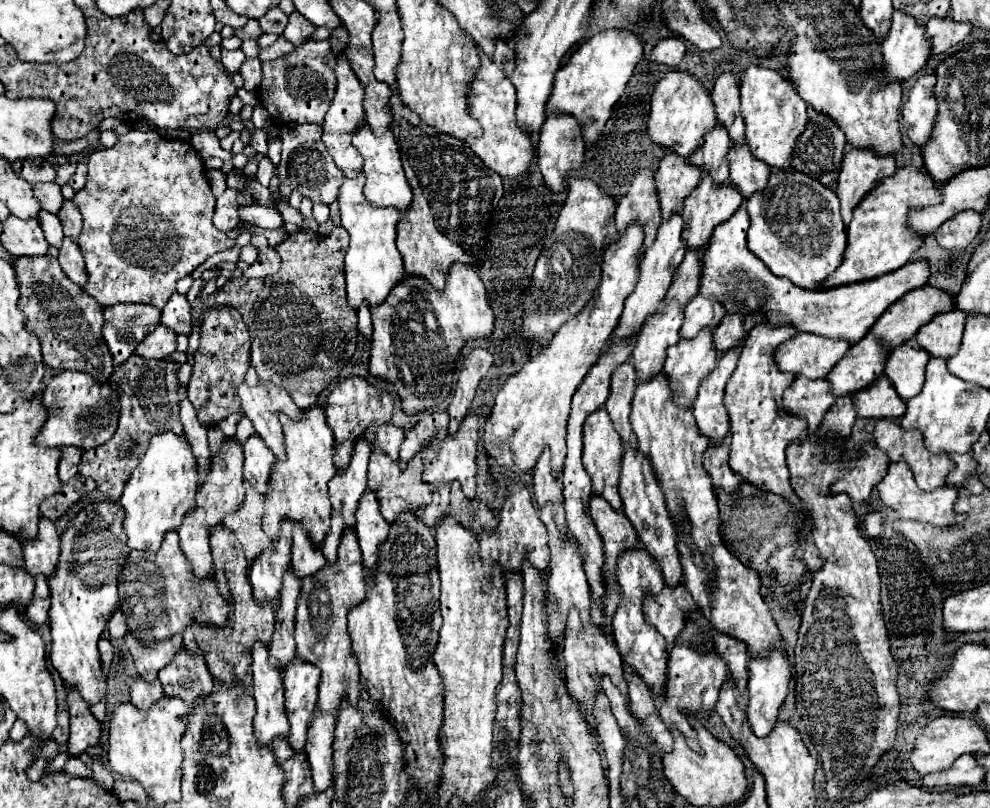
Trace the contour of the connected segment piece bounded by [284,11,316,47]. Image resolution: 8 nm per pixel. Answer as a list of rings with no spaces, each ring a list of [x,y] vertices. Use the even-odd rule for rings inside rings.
[[[294,11],[294,13],[288,17],[288,25],[286,25],[286,29],[284,29],[284,37],[298,47],[298,45],[302,45],[302,43],[314,33],[314,29],[316,29],[316,27],[314,27],[312,23],[308,23],[298,11]]]

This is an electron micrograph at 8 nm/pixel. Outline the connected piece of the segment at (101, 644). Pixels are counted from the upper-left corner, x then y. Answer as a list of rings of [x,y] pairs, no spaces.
[[[100,639],[98,641],[98,651],[100,651],[100,659],[102,659],[102,673],[104,673],[104,679],[108,679],[108,667],[112,663],[112,645],[108,639]]]

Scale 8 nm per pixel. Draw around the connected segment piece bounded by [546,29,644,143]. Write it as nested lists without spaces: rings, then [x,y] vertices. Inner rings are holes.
[[[608,29],[590,37],[586,43],[580,45],[580,49],[570,57],[570,61],[558,69],[554,79],[554,91],[546,105],[546,113],[574,115],[582,125],[584,141],[594,143],[600,137],[604,123],[612,113],[612,107],[624,93],[626,83],[630,81],[634,67],[638,65],[642,55],[644,43],[638,35],[630,31]]]

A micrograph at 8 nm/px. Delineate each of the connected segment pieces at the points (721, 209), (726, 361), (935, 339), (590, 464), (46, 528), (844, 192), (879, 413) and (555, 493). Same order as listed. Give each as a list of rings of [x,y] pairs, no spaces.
[[[706,171],[706,173],[702,175],[700,183],[696,185],[696,189],[694,189],[694,191],[684,199],[684,203],[682,203],[682,217],[684,217],[684,233],[682,233],[682,235],[684,235],[686,245],[688,245],[690,249],[702,249],[702,247],[708,243],[708,239],[712,237],[714,227],[716,227],[718,223],[730,219],[732,213],[742,207],[742,203],[744,203],[744,195],[742,195],[740,191],[736,191],[736,187],[734,187],[730,181],[718,185],[718,183],[714,181],[712,173]]]
[[[734,345],[728,353],[722,353],[716,361],[716,367],[702,379],[698,397],[694,401],[694,417],[700,433],[710,437],[712,441],[722,441],[730,429],[728,409],[724,405],[724,387],[730,373],[736,367],[742,345]]]
[[[956,305],[950,311],[936,313],[930,323],[922,325],[918,329],[918,343],[924,351],[928,351],[934,357],[952,357],[962,341],[964,335],[964,321],[966,313],[956,309]]]
[[[604,407],[590,413],[584,421],[584,469],[588,471],[592,479],[592,489],[604,497],[616,511],[622,509],[622,501],[618,495],[618,477],[620,477],[620,457],[622,457],[624,441],[620,441],[620,435],[616,433],[612,419],[608,417],[608,411]]]
[[[42,517],[38,525],[38,537],[24,539],[18,535],[18,539],[22,543],[24,567],[28,569],[28,573],[32,573],[34,577],[40,573],[44,573],[46,577],[52,575],[60,555],[60,539],[54,523]]]
[[[852,147],[842,161],[836,195],[840,199],[840,213],[844,223],[852,219],[852,209],[882,177],[888,177],[896,171],[892,155],[880,155],[870,147]]]
[[[878,377],[872,385],[854,393],[856,411],[860,417],[872,419],[900,419],[906,411],[906,403],[898,397],[896,389],[892,389],[892,381],[888,377]]]
[[[544,447],[536,467],[534,467],[534,497],[536,503],[542,507],[544,503],[552,501],[554,503],[554,519],[556,525],[562,531],[566,529],[566,519],[564,519],[564,501],[562,501],[562,485],[560,479],[552,475],[552,467],[550,467],[550,449]]]

